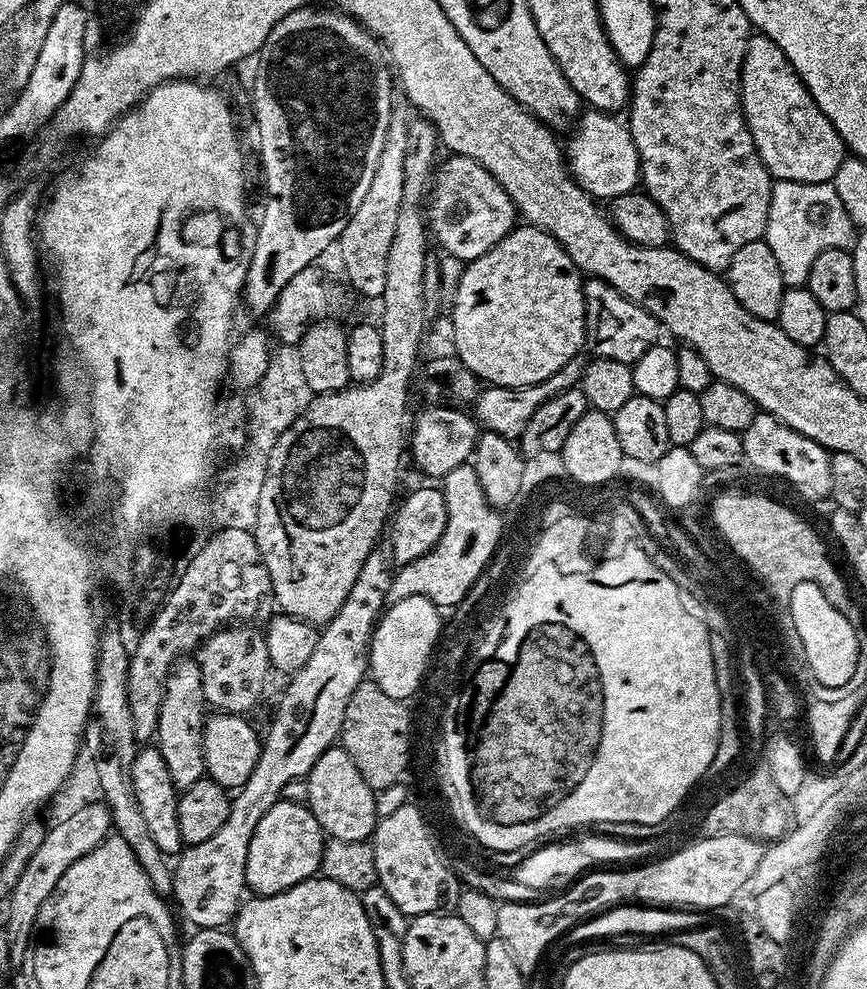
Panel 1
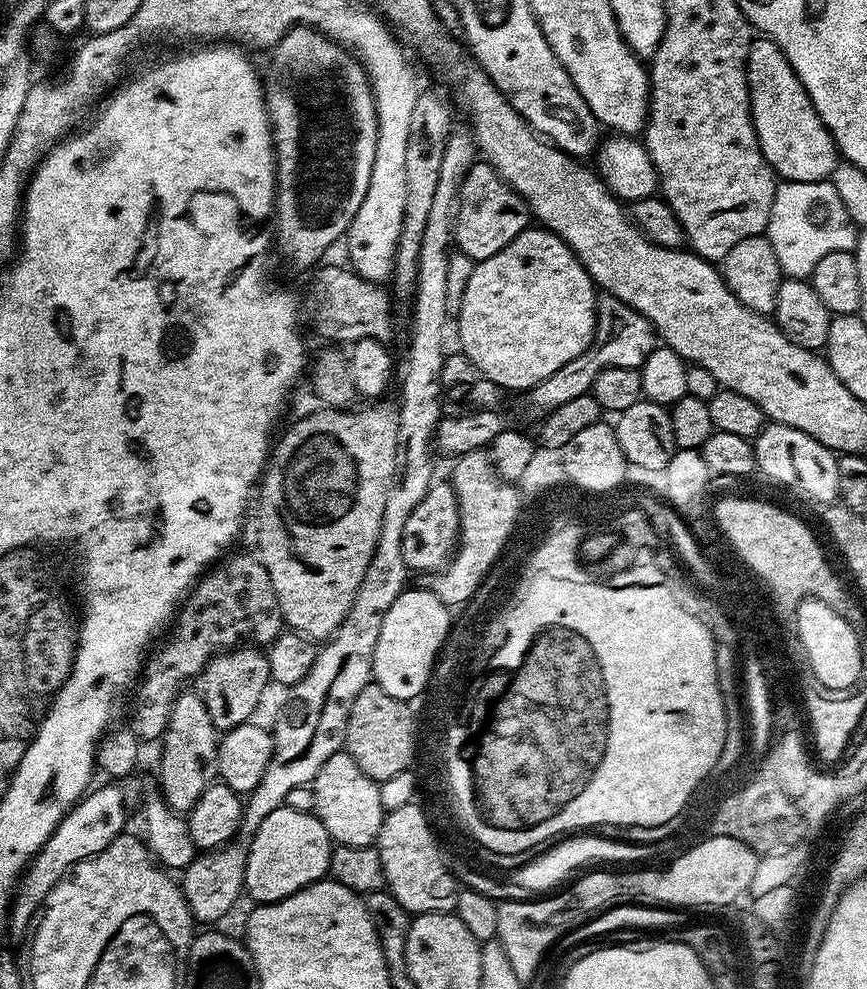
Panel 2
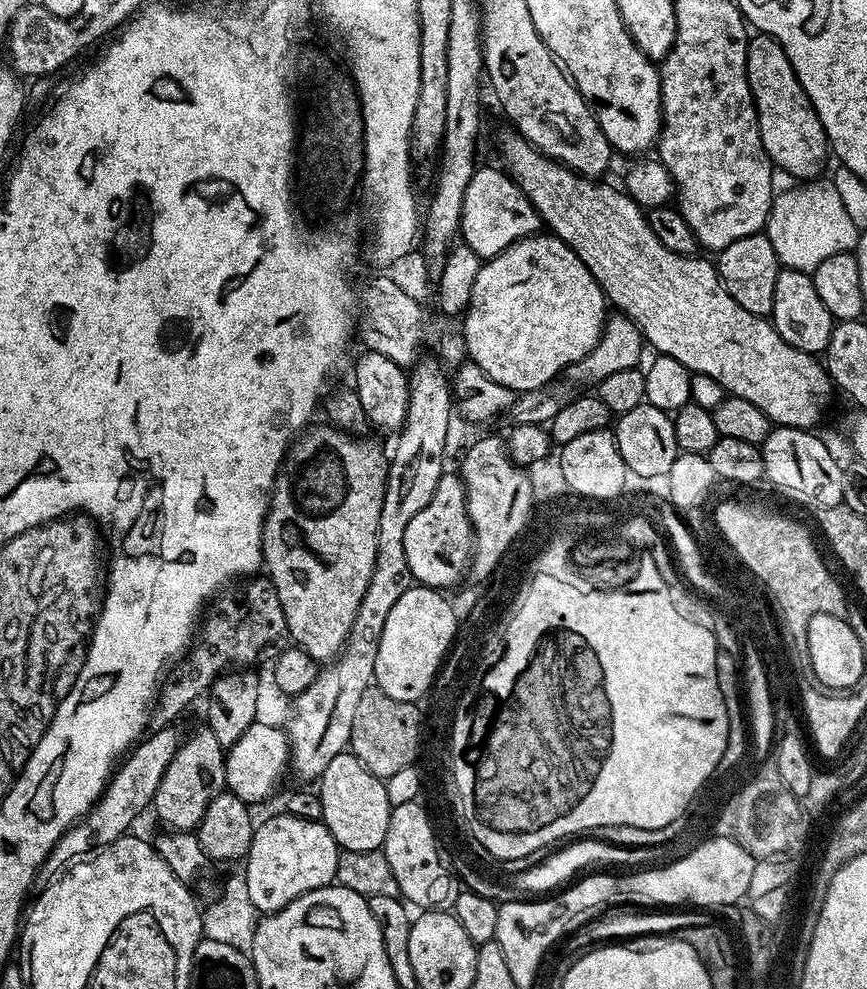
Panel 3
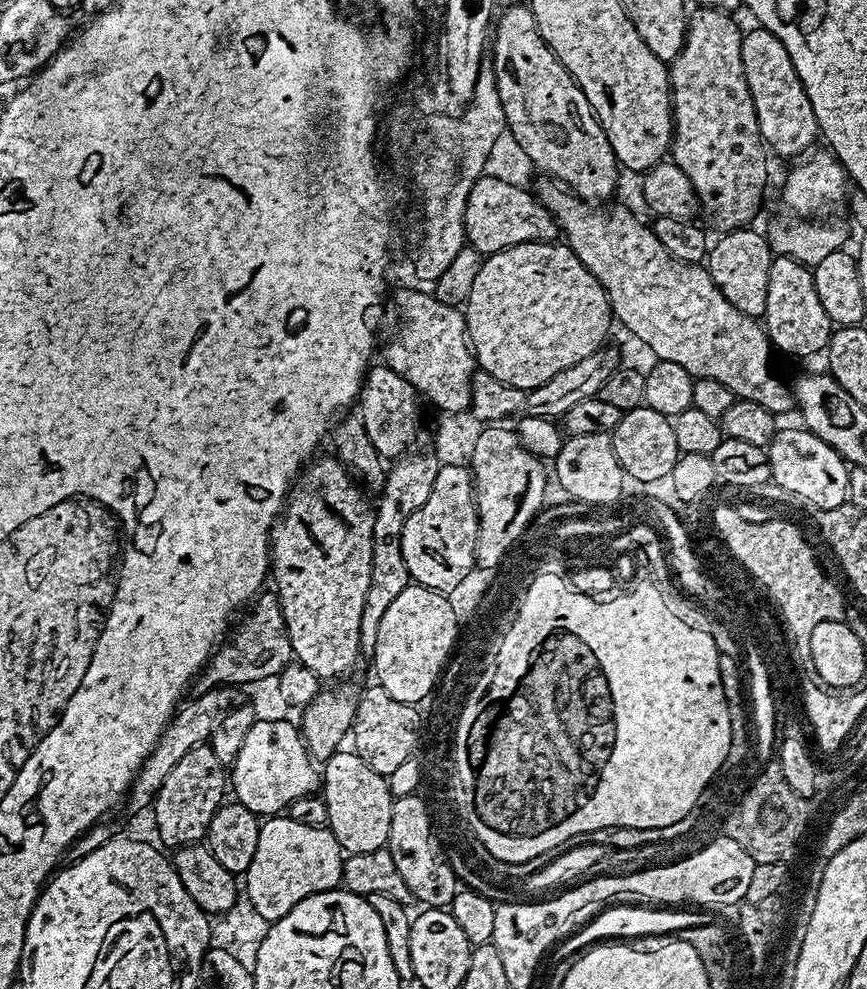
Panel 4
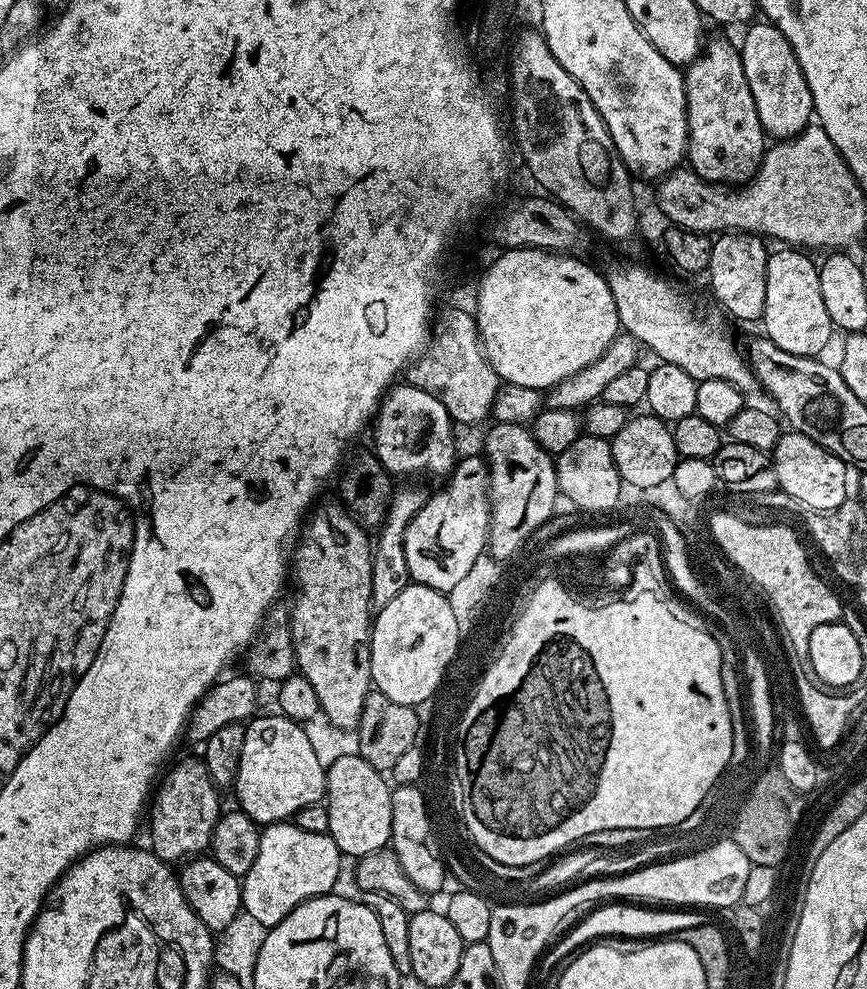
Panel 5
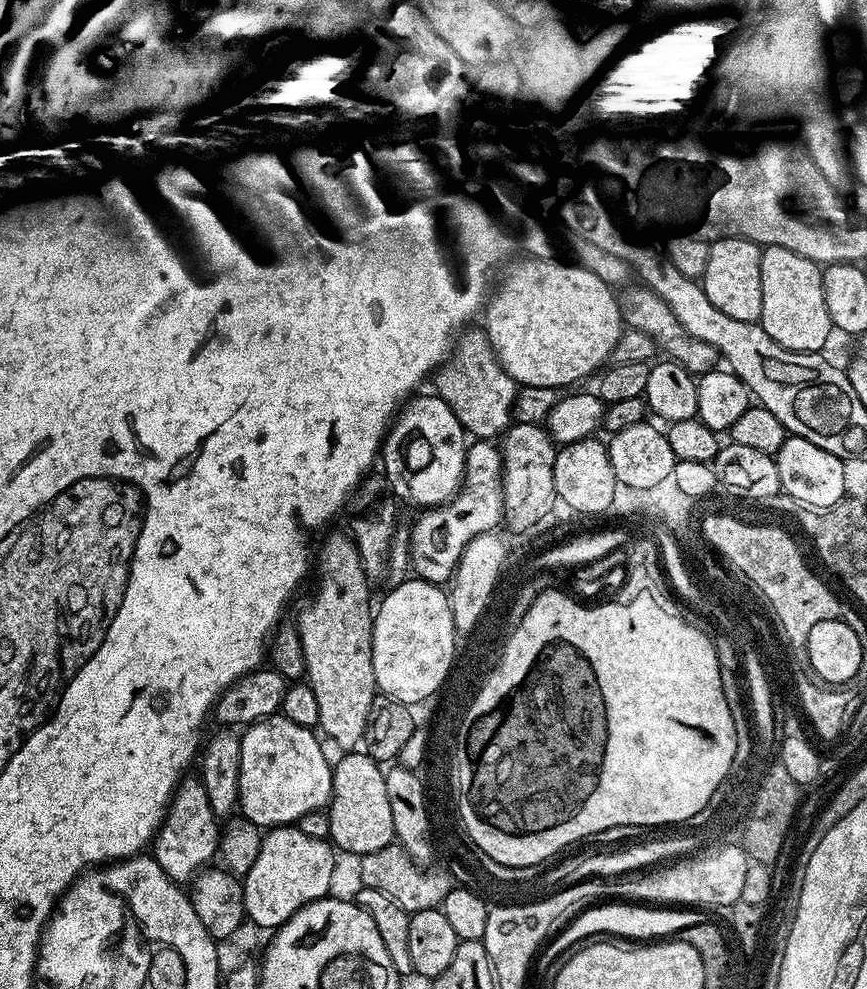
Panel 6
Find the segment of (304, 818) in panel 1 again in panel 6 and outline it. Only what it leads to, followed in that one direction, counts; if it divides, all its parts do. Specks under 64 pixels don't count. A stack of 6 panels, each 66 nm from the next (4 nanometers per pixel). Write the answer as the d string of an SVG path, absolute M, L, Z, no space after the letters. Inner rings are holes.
M296 822L271 829L264 837L258 866L246 877L247 915L256 918L263 929L281 928L302 906L333 895L332 887L340 880L340 860L341 850L331 836L306 834Z

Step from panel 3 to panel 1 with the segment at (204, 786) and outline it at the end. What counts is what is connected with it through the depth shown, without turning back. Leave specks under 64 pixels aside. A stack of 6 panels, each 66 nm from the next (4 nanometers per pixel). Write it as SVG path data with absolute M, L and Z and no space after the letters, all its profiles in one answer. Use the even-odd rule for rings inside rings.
M181 658L172 665L168 681L164 684L162 702L158 710L158 726L154 747L162 754L162 762L170 772L170 778L178 790L194 786L205 779L204 766L204 722L206 705L202 694L202 674L199 663L192 658Z

